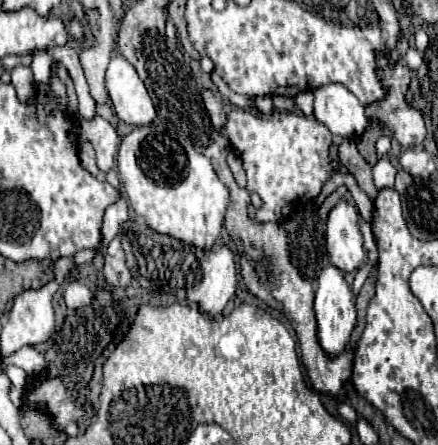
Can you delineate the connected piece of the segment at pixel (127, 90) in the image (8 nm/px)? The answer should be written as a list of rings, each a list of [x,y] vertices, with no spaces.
[[[120,55],[112,57],[106,69],[104,85],[112,99],[112,107],[122,123],[140,127],[154,121],[156,109],[142,79],[134,71],[134,65],[130,65]]]

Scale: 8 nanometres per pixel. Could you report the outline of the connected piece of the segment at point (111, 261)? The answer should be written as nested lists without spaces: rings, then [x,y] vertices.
[[[112,239],[108,249],[106,249],[106,255],[104,255],[104,279],[108,285],[112,287],[126,287],[132,279],[130,275],[130,269],[126,267],[126,261],[124,261],[124,251],[120,247],[120,239]]]

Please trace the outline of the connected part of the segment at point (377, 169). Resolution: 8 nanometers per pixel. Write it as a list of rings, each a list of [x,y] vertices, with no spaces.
[[[379,159],[372,169],[373,182],[377,189],[393,188],[397,170],[387,159]]]

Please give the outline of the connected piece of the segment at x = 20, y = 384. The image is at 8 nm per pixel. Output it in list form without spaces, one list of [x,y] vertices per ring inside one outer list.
[[[10,365],[10,367],[6,369],[6,373],[8,373],[8,377],[10,377],[10,381],[14,383],[14,387],[16,387],[16,389],[20,389],[20,391],[24,391],[24,389],[26,389],[26,379],[28,379],[28,375],[24,373],[24,369]]]

